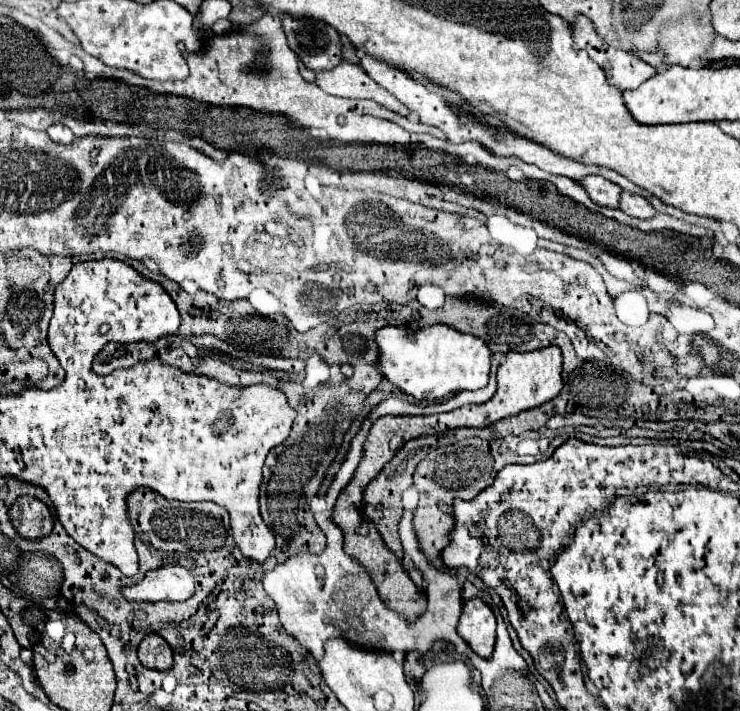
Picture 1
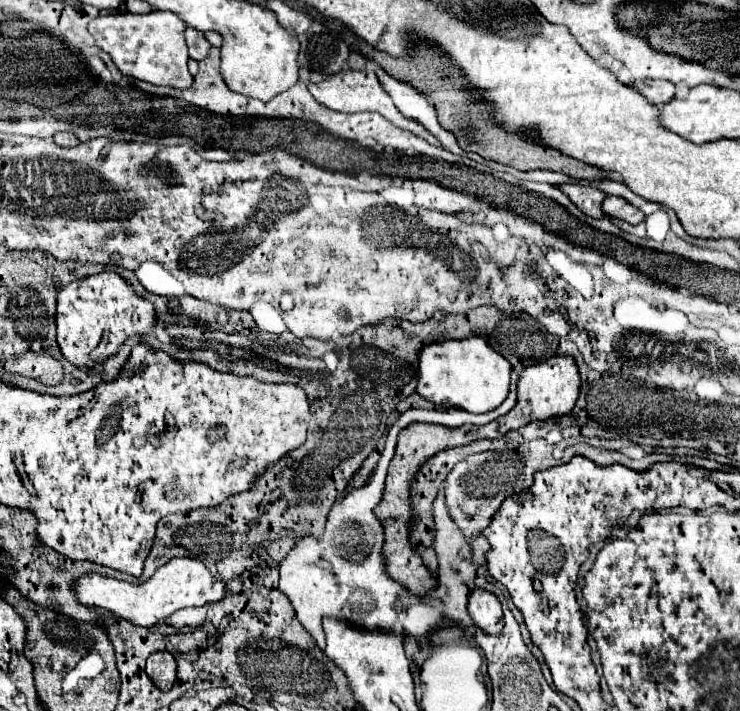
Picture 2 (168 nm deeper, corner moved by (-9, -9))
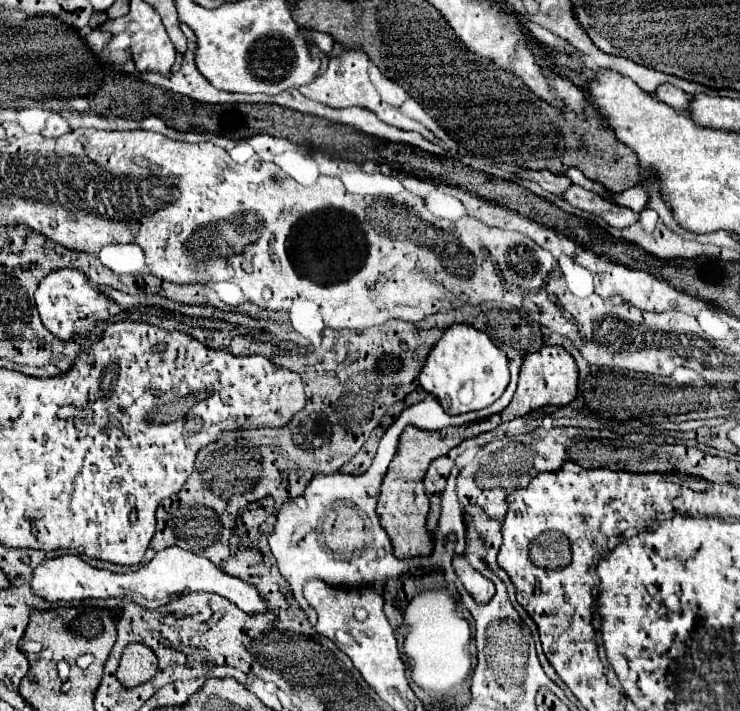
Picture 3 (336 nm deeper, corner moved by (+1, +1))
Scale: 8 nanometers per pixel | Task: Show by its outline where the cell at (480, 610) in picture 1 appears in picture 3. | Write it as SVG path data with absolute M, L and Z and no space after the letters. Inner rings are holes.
M464 554L460 556L454 556L452 558L452 564L456 568L456 574L460 576L462 584L466 586L466 590L474 596L474 600L478 602L488 602L492 596L494 596L494 584L484 578L468 560Z

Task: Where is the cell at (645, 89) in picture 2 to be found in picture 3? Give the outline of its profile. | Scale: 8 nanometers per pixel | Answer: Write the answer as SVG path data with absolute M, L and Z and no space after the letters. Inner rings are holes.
M662 84L658 90L656 90L656 98L668 106L672 106L676 112L690 112L690 102L692 102L692 96L682 92L680 88L672 86L672 84Z

